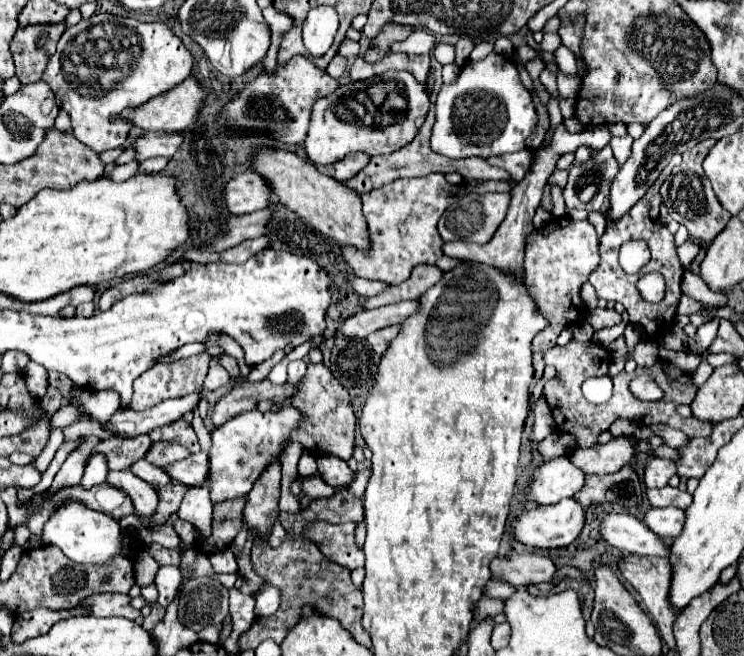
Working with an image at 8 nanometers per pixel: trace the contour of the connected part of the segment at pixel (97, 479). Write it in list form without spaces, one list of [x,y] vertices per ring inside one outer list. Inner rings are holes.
[[[95,453],[89,457],[87,465],[85,465],[85,475],[81,479],[83,487],[93,487],[97,483],[107,483],[107,457],[103,453]]]

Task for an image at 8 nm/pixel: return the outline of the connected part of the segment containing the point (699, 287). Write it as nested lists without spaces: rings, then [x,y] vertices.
[[[687,271],[683,275],[681,290],[697,301],[709,306],[725,306],[727,297],[721,293],[712,292],[700,276]]]

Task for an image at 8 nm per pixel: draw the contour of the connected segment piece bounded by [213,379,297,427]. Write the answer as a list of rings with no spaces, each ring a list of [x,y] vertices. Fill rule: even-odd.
[[[267,379],[259,383],[241,383],[217,401],[213,409],[213,423],[219,427],[231,417],[237,417],[239,413],[255,409],[257,403],[263,399],[287,399],[287,397],[293,397],[295,393],[297,393],[297,387],[291,383],[273,385]]]

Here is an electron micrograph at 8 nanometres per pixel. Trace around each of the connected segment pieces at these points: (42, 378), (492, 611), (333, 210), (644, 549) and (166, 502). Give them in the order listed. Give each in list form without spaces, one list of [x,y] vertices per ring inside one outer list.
[[[29,361],[29,365],[25,367],[25,381],[27,381],[27,389],[31,389],[31,395],[35,395],[37,399],[43,397],[47,389],[47,369]]]
[[[483,597],[477,607],[475,607],[475,623],[481,621],[483,617],[489,617],[489,615],[497,615],[503,611],[503,603],[505,599],[491,599],[491,597]]]
[[[283,149],[259,151],[253,157],[253,169],[269,181],[275,199],[281,205],[301,215],[309,225],[319,229],[329,239],[337,241],[339,245],[355,245],[355,249],[367,249],[367,245],[371,245],[367,237],[367,223],[363,221],[361,213],[361,197],[345,183],[339,183],[333,177],[319,173],[315,165],[305,163],[295,153]]]
[[[609,513],[601,523],[601,537],[623,551],[623,555],[647,555],[647,557],[667,557],[671,559],[671,545],[663,541],[657,533],[651,533],[643,521],[625,515]]]
[[[173,481],[173,487],[169,489],[157,489],[159,493],[159,509],[157,509],[157,515],[155,515],[155,525],[161,525],[169,519],[171,513],[175,513],[179,509],[179,503],[183,499],[187,491],[187,485],[179,483],[179,481]]]

